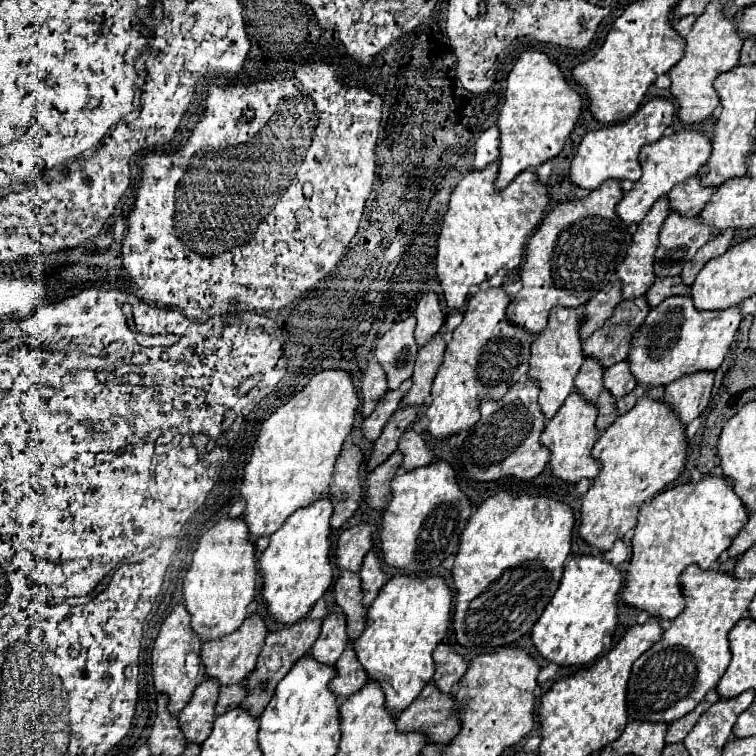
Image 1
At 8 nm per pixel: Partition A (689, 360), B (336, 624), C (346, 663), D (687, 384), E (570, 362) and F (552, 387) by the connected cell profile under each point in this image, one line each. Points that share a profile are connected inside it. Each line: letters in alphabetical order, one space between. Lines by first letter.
A
B
C
D
E F

